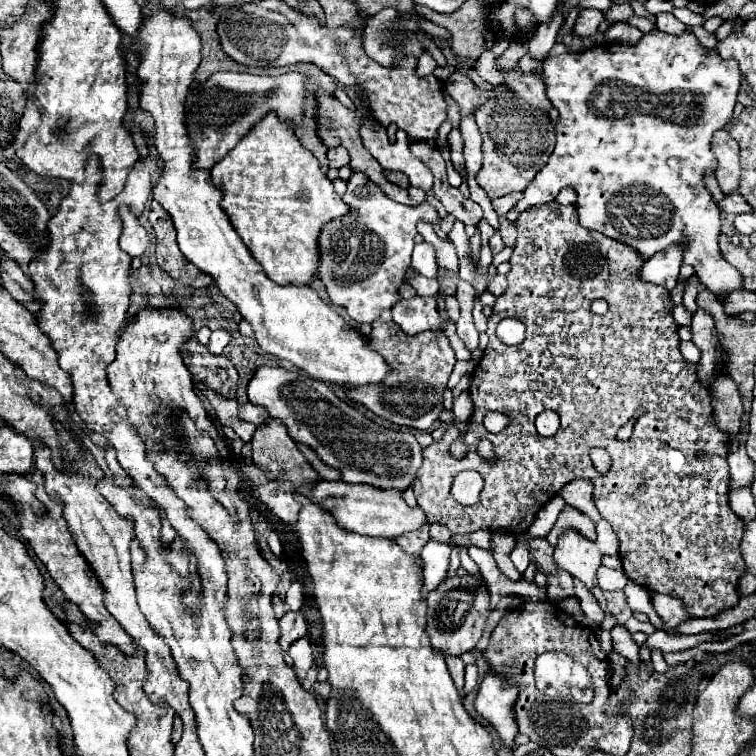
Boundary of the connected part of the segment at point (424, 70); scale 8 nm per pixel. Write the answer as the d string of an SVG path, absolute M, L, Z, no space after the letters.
M423 53L421 59L419 59L419 63L417 63L417 69L415 69L415 71L417 71L419 77L427 77L427 75L433 75L435 67L437 67L435 59L433 59L429 53Z

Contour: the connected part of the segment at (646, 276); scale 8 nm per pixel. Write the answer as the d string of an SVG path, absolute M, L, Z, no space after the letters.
M671 245L665 251L653 255L649 261L645 261L645 265L639 269L639 279L645 283L661 285L665 289L673 289L681 269L681 259L683 245Z

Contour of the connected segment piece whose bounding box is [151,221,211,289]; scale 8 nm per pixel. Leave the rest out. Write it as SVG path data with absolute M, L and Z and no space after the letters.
M159 221L159 223L151 223L151 227L155 229L157 235L157 263L161 269L165 269L173 279L189 285L189 287L207 287L211 283L211 277L205 275L203 271L199 271L191 261L187 261L183 257L183 253L177 247L177 239L175 239L175 227L173 223L167 221Z

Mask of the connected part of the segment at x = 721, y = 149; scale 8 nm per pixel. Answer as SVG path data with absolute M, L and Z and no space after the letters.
M717 131L713 139L713 149L715 157L719 161L719 169L715 173L717 183L721 191L727 193L737 193L739 189L739 179L741 179L741 167L739 167L739 145L727 131Z

